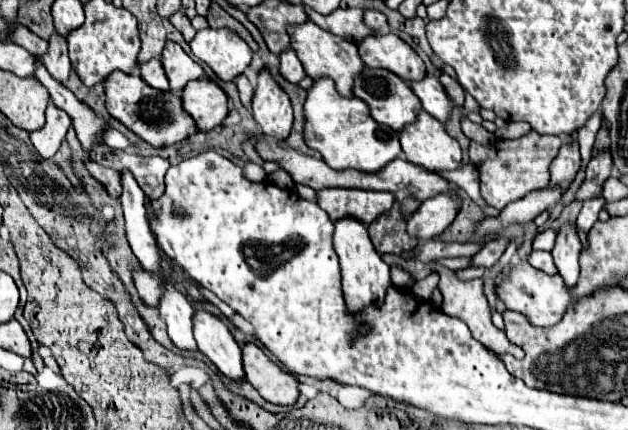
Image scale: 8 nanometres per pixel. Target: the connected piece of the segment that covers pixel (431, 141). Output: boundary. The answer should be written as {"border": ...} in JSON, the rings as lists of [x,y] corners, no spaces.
{"border":[[[421,111],[417,121],[403,127],[399,141],[407,161],[429,171],[451,171],[461,165],[461,147],[447,135],[443,123]]]}

